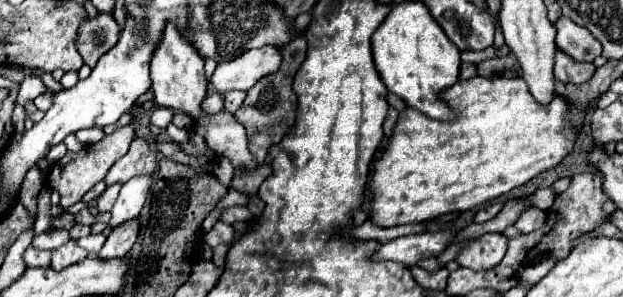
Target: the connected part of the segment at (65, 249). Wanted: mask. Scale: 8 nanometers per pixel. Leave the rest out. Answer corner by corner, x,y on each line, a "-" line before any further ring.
70,240
68,244
52,250
52,260
50,260
50,266
54,270
62,270
66,266
72,266
76,262
80,262
82,258
86,258
88,252
84,248
80,248
74,240

